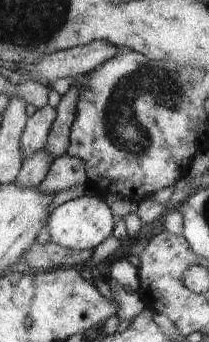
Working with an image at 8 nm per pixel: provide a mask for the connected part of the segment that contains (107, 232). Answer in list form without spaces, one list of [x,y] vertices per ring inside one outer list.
[[[96,194],[81,196],[56,207],[50,213],[46,228],[51,235],[51,242],[72,250],[84,250],[97,247],[112,235],[112,224],[115,221],[116,218],[111,215],[110,208],[104,202],[104,197]]]

